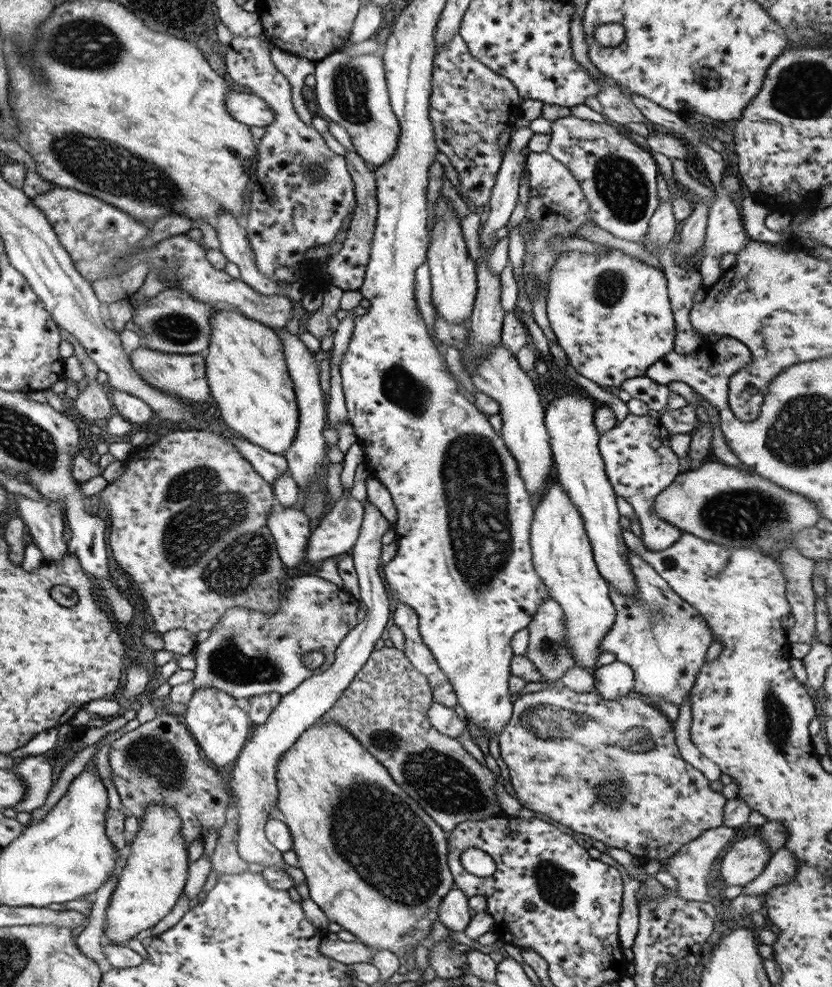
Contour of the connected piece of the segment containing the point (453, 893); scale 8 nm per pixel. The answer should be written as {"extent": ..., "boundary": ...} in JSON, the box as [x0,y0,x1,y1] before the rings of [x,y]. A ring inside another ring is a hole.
{"extent":[438,886,470,932],"boundary":[[[452,886],[439,903],[438,922],[449,931],[463,932],[470,921],[467,899],[462,890]]]}

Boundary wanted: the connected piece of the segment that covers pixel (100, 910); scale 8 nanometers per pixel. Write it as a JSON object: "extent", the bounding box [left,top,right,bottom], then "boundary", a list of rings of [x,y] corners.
{"extent":[74,866,121,963],"boundary":[[[115,866],[113,874],[109,876],[109,880],[105,884],[101,884],[97,891],[93,893],[92,909],[89,914],[89,922],[85,925],[85,928],[74,938],[75,945],[81,953],[93,959],[95,963],[98,960],[105,958],[103,956],[100,945],[103,944],[103,926],[105,925],[106,908],[109,904],[109,897],[111,891],[115,888],[117,882],[117,876],[121,869]]]}

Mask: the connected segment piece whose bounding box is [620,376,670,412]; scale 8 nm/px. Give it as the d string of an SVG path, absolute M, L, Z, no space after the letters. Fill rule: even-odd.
M645 376L631 378L621 382L620 390L625 390L630 398L644 402L649 409L659 412L665 410L669 389L666 385L657 384Z

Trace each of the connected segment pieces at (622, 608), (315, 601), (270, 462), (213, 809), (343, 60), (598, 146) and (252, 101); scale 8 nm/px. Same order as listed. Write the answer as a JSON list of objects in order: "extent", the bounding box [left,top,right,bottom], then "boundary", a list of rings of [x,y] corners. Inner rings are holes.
[{"extent":[598,549,713,708],"boundary":[[[629,549],[627,564],[634,578],[634,598],[623,598],[615,586],[606,582],[615,619],[600,639],[598,652],[609,652],[615,660],[631,668],[633,695],[645,695],[652,701],[665,700],[679,708],[703,666],[703,658],[713,641],[712,634],[699,612],[672,592],[651,566]]]},{"extent":[191,574,359,698],"boundary":[[[291,574],[282,587],[278,610],[271,616],[234,607],[223,615],[209,630],[204,642],[197,644],[193,651],[195,659],[194,677],[191,679],[194,690],[215,688],[231,698],[249,698],[267,692],[284,695],[291,692],[302,680],[323,672],[334,661],[334,653],[341,640],[359,622],[356,618],[358,604],[351,596],[337,586],[310,575]],[[307,651],[323,653],[323,663],[316,669],[306,668],[300,658]]]},{"extent":[225,438,288,485],"boundary":[[[225,438],[231,445],[239,451],[241,456],[247,459],[247,462],[251,465],[251,468],[259,474],[270,485],[288,470],[286,460],[282,455],[271,454],[259,446],[249,444],[245,440],[238,438]]]},{"extent":[109,711,230,848],"boundary":[[[160,711],[152,720],[138,725],[135,729],[125,732],[109,744],[109,774],[111,784],[115,786],[120,802],[127,812],[136,820],[143,818],[145,808],[149,804],[163,804],[169,806],[181,820],[179,832],[185,842],[185,848],[193,840],[204,839],[209,832],[222,834],[221,828],[225,824],[226,808],[230,802],[229,786],[226,778],[217,773],[214,766],[201,755],[201,750],[184,724],[179,724],[175,715],[168,715]]]},{"extent":[314,51,399,168],"boundary":[[[337,51],[314,62],[315,102],[329,121],[341,126],[367,168],[378,168],[397,147],[399,126],[389,105],[381,57],[370,54],[347,56]],[[339,62],[339,80],[337,80]]]},{"extent":[546,116,658,243],"boundary":[[[573,116],[560,118],[552,122],[550,143],[546,152],[572,174],[583,191],[585,201],[589,205],[591,222],[607,231],[615,238],[642,243],[647,232],[649,217],[657,208],[658,197],[655,190],[655,176],[658,166],[651,154],[629,140],[624,131],[614,124],[595,124],[587,120],[579,120]]]},{"extent":[226,91,274,127],"boundary":[[[230,91],[226,96],[226,110],[241,124],[247,127],[267,127],[274,122],[274,112],[254,94]]]}]

